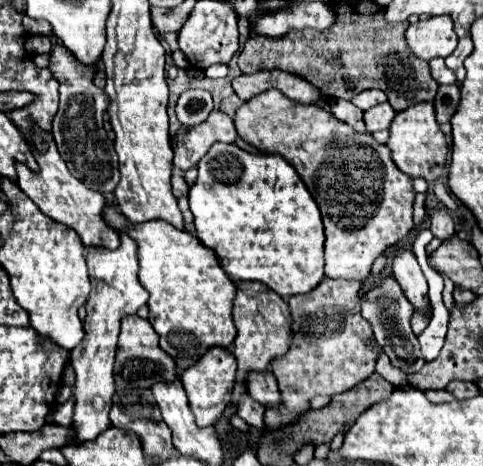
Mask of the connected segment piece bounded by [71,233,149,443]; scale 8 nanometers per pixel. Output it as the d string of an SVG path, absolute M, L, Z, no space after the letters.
M119 233L119 239L121 239L121 245L115 251L107 247L87 249L87 267L89 267L89 279L91 279L93 291L85 305L87 309L87 317L83 321L85 337L71 351L71 365L77 375L77 381L75 381L77 403L75 403L75 415L73 415L73 427L77 431L75 443L95 439L95 435L111 427L109 409L111 409L111 397L115 393L113 361L115 361L115 347L117 347L117 335L119 335L119 321L121 317L129 313L137 313L137 309L145 305L149 299L147 289L143 289L137 277L137 269L139 269L137 243L125 233Z

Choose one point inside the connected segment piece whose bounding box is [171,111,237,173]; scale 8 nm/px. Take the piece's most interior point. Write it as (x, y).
(190, 144)

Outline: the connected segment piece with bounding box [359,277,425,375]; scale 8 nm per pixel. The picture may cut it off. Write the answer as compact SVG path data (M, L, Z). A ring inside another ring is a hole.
M383 277L379 285L363 291L359 309L361 309L361 317L371 323L375 341L381 345L381 349L387 353L387 357L391 359L391 363L395 367L399 367L403 373L411 375L411 373L417 373L425 365L423 355L419 351L417 335L411 329L413 305L407 299L407 295L403 293L403 289L399 287L399 283L395 281L395 277Z

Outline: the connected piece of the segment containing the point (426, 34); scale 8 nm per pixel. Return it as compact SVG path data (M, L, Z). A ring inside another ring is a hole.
M429 17L409 25L405 31L405 43L409 51L423 61L451 55L451 51L457 47L451 17Z

